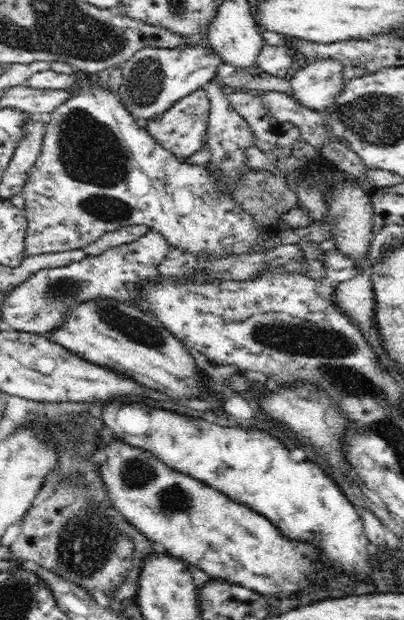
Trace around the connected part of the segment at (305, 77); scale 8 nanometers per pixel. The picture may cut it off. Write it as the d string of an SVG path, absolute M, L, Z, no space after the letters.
M317 59L302 63L302 68L290 79L293 97L310 110L326 110L345 85L343 64L338 59Z

